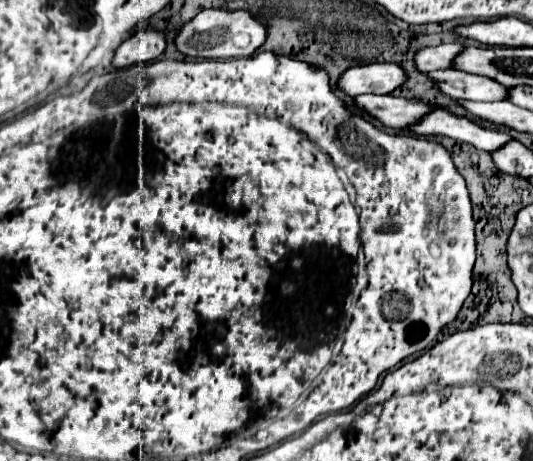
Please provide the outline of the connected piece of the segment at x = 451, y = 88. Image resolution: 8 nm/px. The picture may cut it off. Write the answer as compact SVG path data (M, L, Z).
M434 70L426 74L440 92L448 94L450 98L466 98L466 100L506 100L506 88L492 78L474 76L460 70Z

